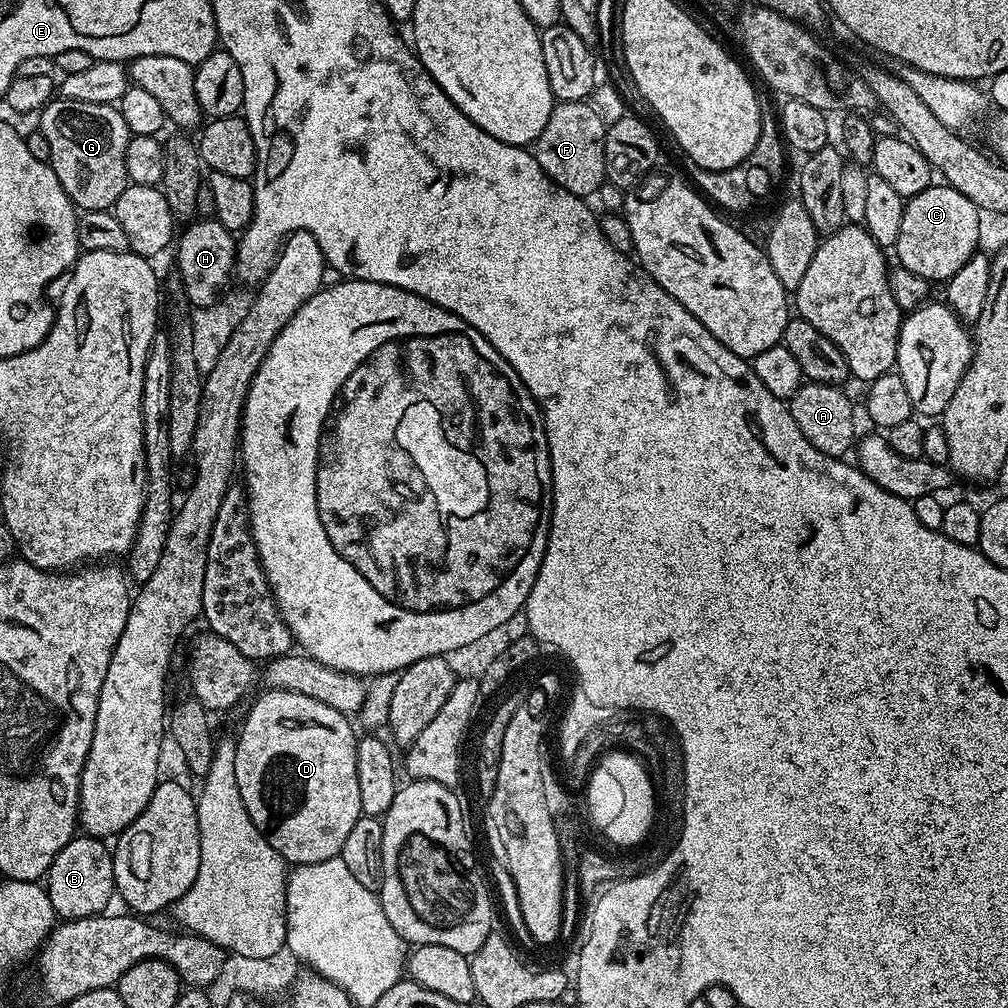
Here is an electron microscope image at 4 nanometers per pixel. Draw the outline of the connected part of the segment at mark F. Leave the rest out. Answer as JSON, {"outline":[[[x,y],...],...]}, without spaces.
{"outline":[[[566,100],[553,107],[542,134],[534,142],[534,155],[542,170],[558,186],[570,190],[570,194],[589,198],[600,187],[605,187],[606,158],[604,134],[606,125],[594,114],[591,103],[583,100]]]}

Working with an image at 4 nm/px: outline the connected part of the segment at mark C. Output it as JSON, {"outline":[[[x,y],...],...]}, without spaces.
{"outline":[[[943,182],[933,183],[931,188],[922,190],[922,194],[907,197],[902,214],[902,230],[898,230],[894,245],[894,253],[900,259],[897,260],[899,267],[910,270],[929,282],[947,282],[978,251],[978,216],[979,208],[974,206],[974,202],[970,202],[970,198],[966,198],[966,194],[958,194],[958,190]]]}

